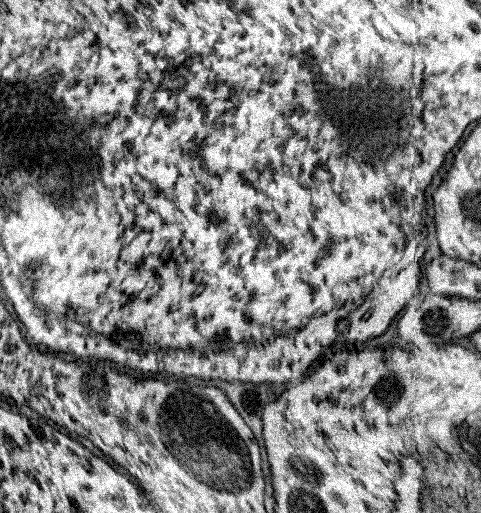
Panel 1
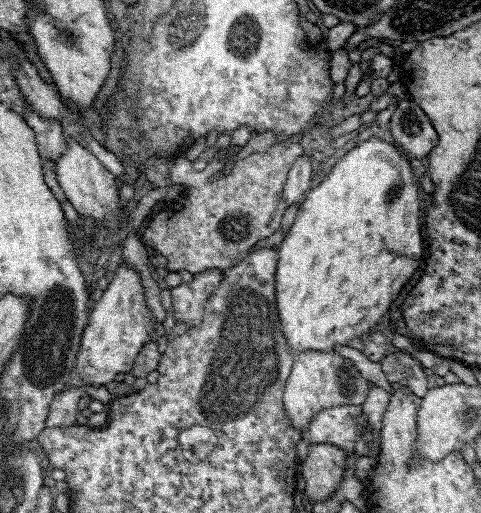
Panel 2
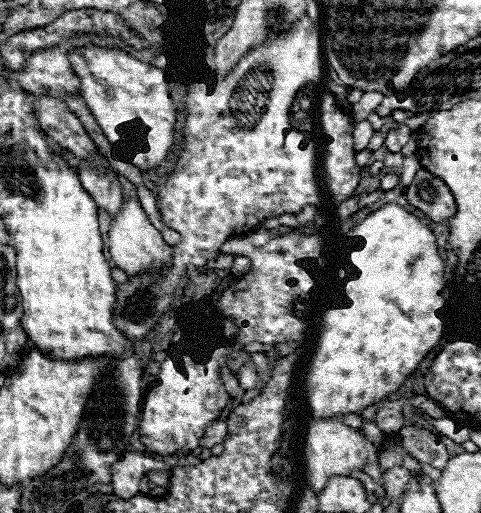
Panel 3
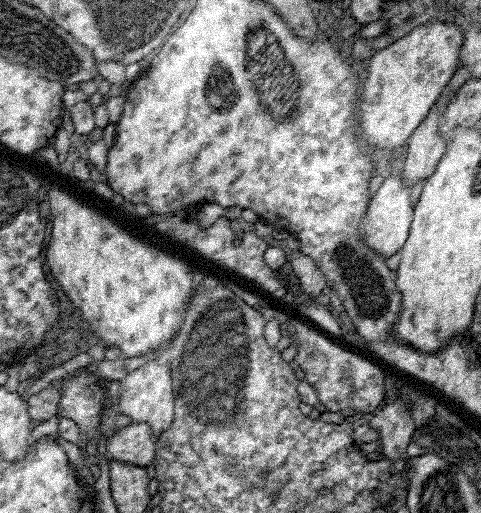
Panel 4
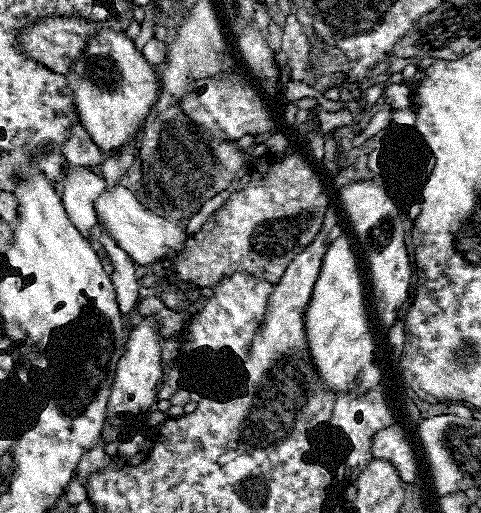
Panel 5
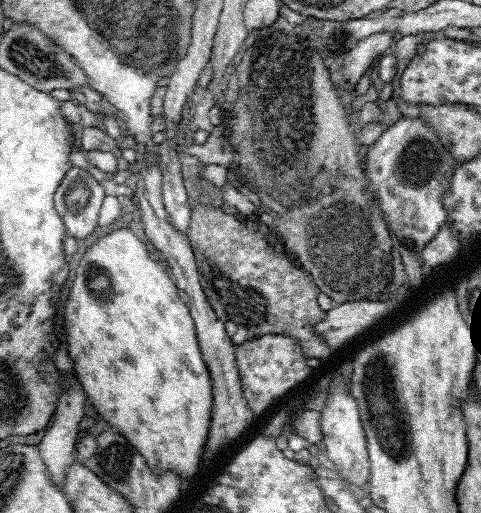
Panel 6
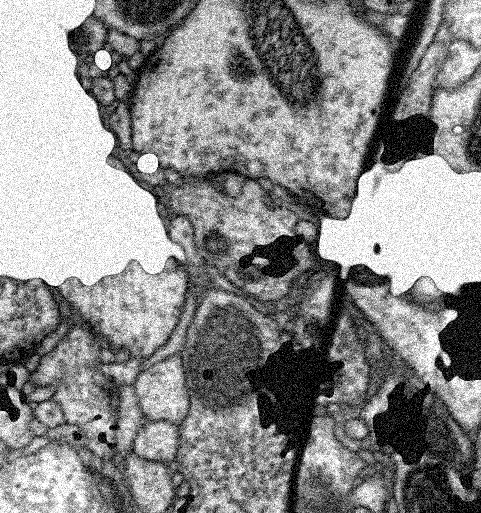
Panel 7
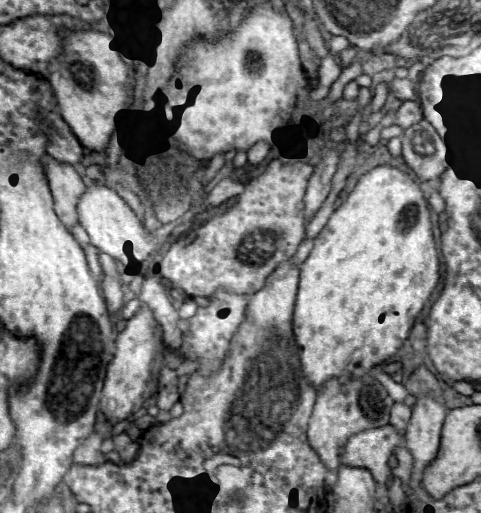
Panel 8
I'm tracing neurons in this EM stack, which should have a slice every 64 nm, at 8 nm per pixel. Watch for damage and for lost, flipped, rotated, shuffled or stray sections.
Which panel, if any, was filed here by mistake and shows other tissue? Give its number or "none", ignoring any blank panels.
1

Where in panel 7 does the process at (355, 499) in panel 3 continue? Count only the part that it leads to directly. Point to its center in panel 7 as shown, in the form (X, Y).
(157, 442)

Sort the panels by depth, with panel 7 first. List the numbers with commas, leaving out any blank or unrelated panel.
7, 4, 3, 2, 8, 5, 6

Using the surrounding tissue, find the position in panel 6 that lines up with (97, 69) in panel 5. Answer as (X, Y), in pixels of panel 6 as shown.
(430, 152)

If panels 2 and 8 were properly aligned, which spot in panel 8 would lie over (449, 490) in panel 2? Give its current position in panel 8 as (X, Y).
(478, 507)

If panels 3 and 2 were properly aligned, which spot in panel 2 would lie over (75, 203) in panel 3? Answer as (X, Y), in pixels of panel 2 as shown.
(18, 130)

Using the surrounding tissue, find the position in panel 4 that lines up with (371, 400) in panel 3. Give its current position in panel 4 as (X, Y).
(109, 345)

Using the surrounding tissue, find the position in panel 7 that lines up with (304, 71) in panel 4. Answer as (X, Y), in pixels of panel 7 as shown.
(321, 47)

